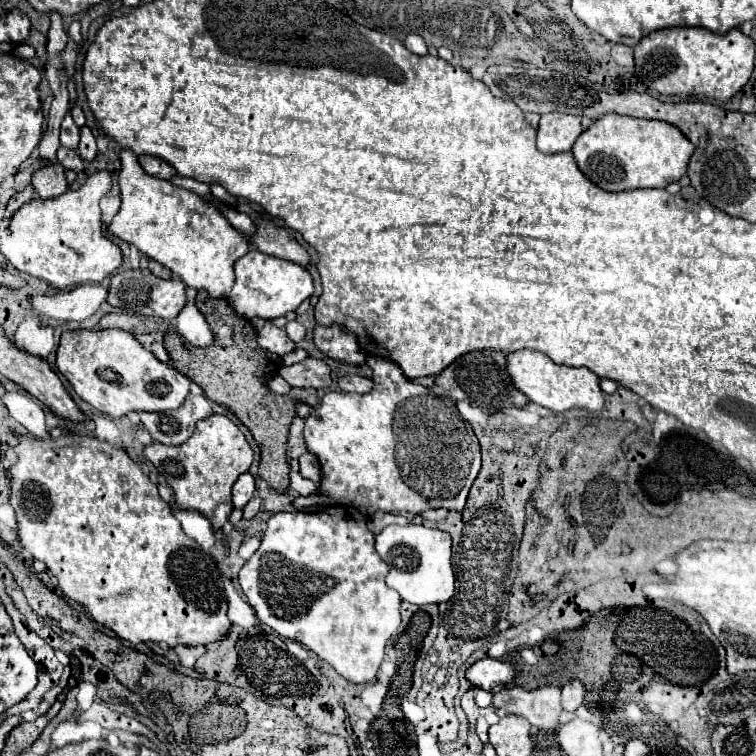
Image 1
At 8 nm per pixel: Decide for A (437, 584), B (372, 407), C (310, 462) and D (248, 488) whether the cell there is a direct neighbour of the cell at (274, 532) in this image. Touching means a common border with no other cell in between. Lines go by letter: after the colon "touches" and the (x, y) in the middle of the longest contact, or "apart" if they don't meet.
A: touches (388, 569)
B: touches (355, 508)
C: apart
D: apart

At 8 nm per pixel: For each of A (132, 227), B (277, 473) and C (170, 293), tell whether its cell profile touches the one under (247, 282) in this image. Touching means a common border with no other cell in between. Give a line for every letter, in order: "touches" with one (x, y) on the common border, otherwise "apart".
A: touches (234, 272)
B: touches (243, 317)
C: apart

